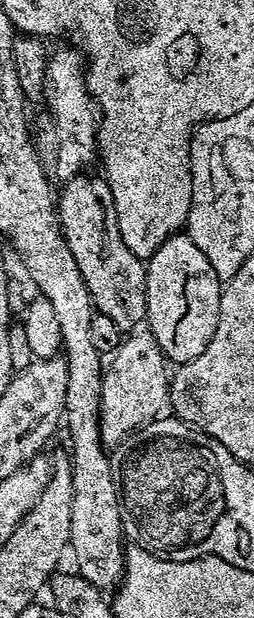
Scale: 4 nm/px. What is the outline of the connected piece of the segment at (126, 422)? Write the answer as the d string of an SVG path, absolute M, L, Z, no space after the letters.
M141 327L130 332L122 340L116 353L112 354L110 361L113 362L110 365L108 362L101 379L101 418L99 419L99 427L101 428L102 443L107 447L117 447L130 433L136 433L138 429L154 420L160 414L157 412L161 408L166 408L171 373L170 370L165 370L167 368L165 352L159 347L155 335L148 327Z

